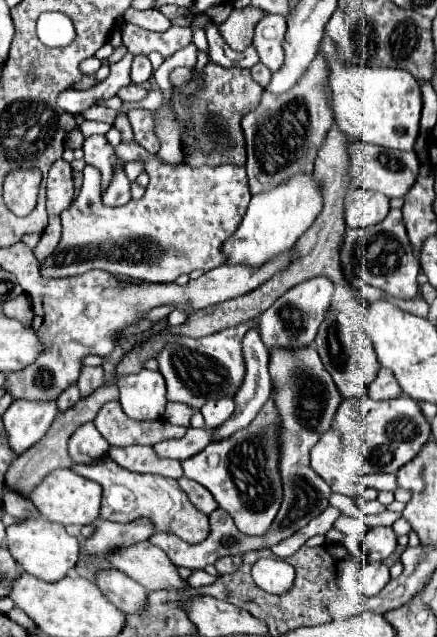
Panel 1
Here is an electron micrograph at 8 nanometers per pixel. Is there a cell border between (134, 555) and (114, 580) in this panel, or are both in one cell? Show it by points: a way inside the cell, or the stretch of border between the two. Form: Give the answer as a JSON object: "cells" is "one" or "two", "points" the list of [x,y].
{"cells":"two","points":[[113,569],[120,570],[127,574],[127,576],[130,576],[135,582],[144,586],[148,593]]}

